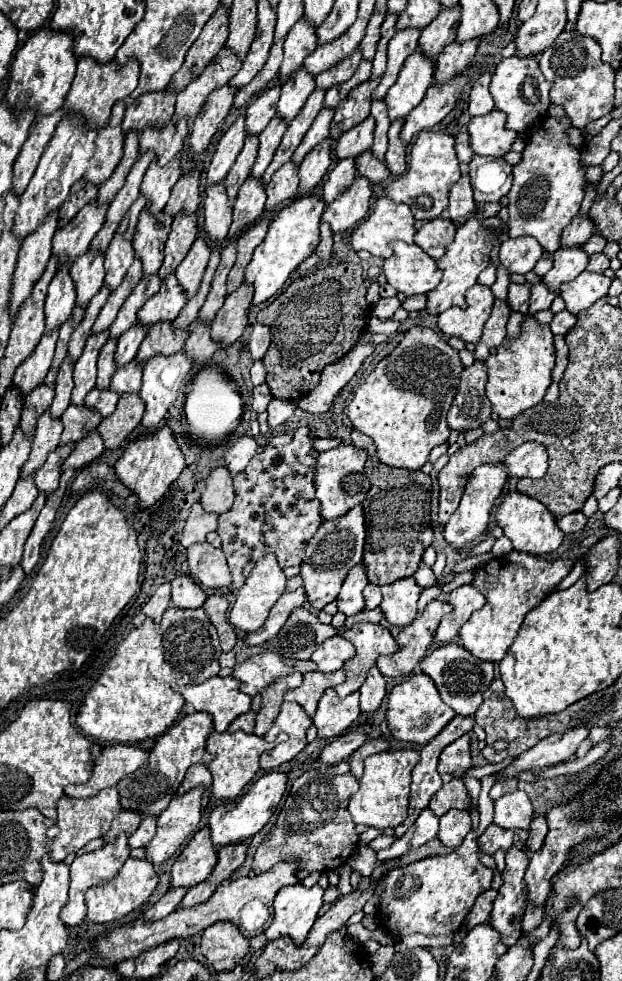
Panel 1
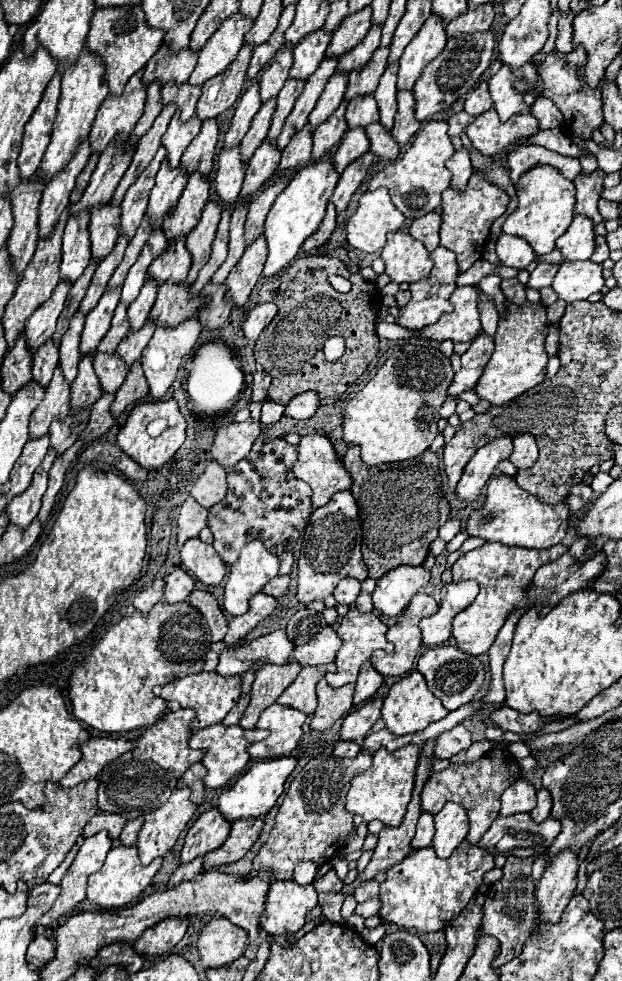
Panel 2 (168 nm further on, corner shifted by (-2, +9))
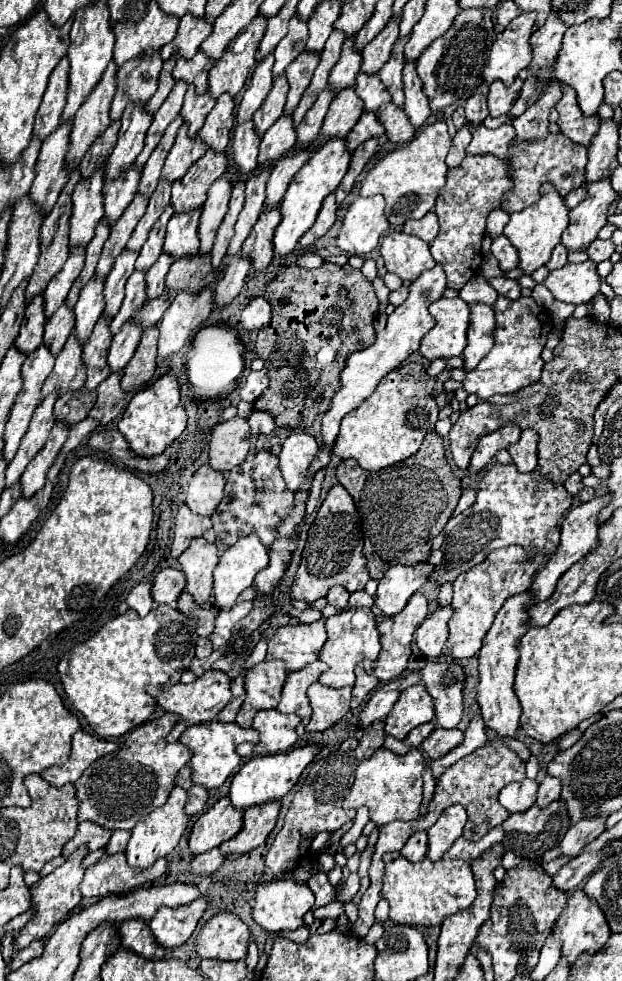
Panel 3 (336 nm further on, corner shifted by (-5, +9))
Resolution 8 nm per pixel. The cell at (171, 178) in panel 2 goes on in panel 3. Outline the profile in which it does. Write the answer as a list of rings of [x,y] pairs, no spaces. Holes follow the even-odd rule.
[[[181,126],[177,132],[177,138],[175,138],[175,144],[165,160],[161,178],[173,184],[181,176],[185,176],[185,172],[195,164],[195,160],[199,160],[205,152],[207,152],[205,144],[201,144],[201,140],[197,140],[197,138],[189,140],[185,126]]]

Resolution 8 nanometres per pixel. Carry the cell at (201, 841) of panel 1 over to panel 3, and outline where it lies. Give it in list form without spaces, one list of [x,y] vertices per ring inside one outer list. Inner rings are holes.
[[[225,796],[215,802],[195,824],[189,836],[191,854],[217,848],[221,842],[233,838],[243,826],[243,812],[237,812]]]

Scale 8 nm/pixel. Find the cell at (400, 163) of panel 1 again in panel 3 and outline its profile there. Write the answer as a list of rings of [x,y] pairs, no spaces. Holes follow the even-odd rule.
[[[405,64],[403,82],[405,82],[403,110],[407,112],[413,128],[419,130],[423,126],[423,122],[427,120],[427,116],[431,114],[431,110],[429,110],[429,100],[423,94],[423,84],[421,84],[417,72],[415,72],[415,64]]]

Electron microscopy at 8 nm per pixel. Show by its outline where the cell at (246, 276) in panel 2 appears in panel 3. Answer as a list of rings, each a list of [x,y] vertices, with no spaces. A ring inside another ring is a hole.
[[[279,208],[271,210],[271,212],[263,212],[257,220],[257,224],[253,226],[249,238],[243,242],[241,248],[241,256],[247,256],[251,262],[251,272],[259,272],[265,270],[273,258],[273,232],[279,224]]]

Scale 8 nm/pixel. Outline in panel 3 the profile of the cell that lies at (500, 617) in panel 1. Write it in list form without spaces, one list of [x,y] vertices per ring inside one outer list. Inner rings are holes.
[[[509,546],[503,550],[491,552],[481,564],[473,566],[471,570],[463,572],[457,576],[453,582],[453,608],[455,614],[449,620],[449,638],[447,638],[447,648],[453,654],[453,658],[473,658],[481,650],[481,640],[485,632],[489,630],[489,624],[493,624],[493,616],[501,608],[501,604],[513,596],[519,594],[527,588],[531,588],[533,578],[537,572],[549,562],[551,554],[529,554],[523,546]]]

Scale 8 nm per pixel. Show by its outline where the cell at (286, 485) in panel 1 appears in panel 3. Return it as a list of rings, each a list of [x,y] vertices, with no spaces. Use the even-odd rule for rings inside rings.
[[[261,450],[229,472],[225,496],[211,516],[213,530],[225,546],[235,544],[239,538],[247,534],[257,534],[265,548],[271,548],[271,544],[277,540],[279,524],[285,518],[289,518],[293,508],[295,494],[285,486],[285,480],[279,470],[279,456],[275,456],[269,450]]]

